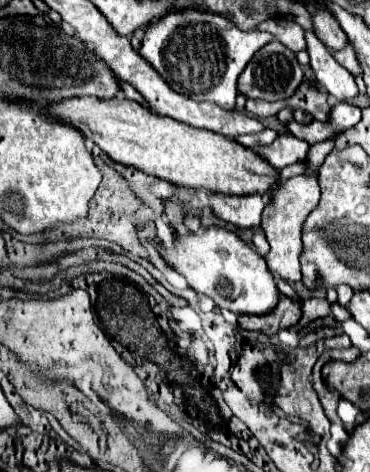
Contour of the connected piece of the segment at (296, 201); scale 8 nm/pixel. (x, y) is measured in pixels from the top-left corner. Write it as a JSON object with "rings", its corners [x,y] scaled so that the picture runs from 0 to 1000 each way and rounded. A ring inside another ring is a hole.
{"rings":[[[903,292],[838,309],[827,335],[827,360],[811,373],[795,373],[741,407],[724,424],[714,419],[714,449],[708,449],[708,483],[730,513],[730,534],[714,542],[724,568],[778,597],[800,597],[816,589],[811,581],[811,538],[816,538],[816,470],[827,458],[859,436],[865,428],[865,394],[859,394],[859,356],[881,339],[881,331],[903,314]]]}

